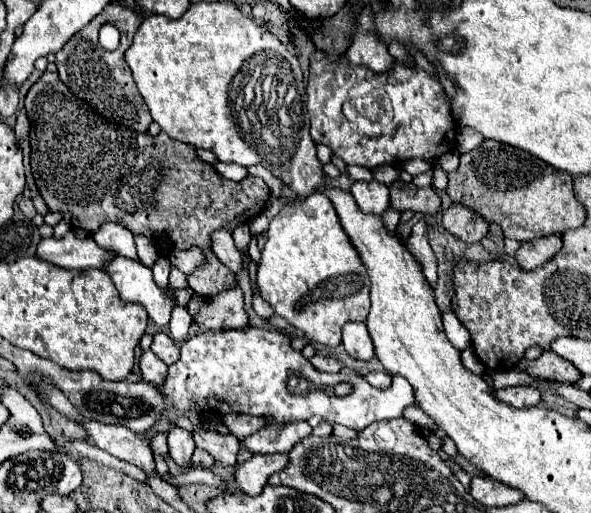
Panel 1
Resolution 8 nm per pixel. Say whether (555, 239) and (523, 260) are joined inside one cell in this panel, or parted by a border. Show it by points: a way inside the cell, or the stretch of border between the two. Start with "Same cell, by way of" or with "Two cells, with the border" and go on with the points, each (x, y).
Same cell, by way of (537, 257)

